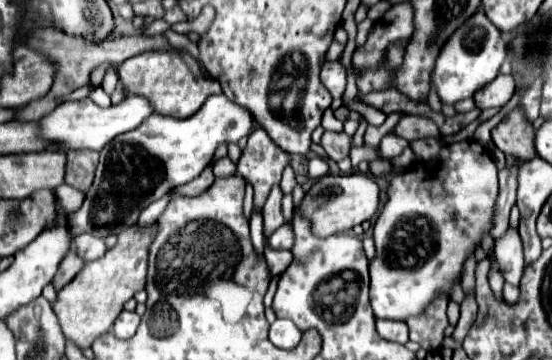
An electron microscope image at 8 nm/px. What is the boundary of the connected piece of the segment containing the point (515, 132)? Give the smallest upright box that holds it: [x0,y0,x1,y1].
[491,107,535,161]

